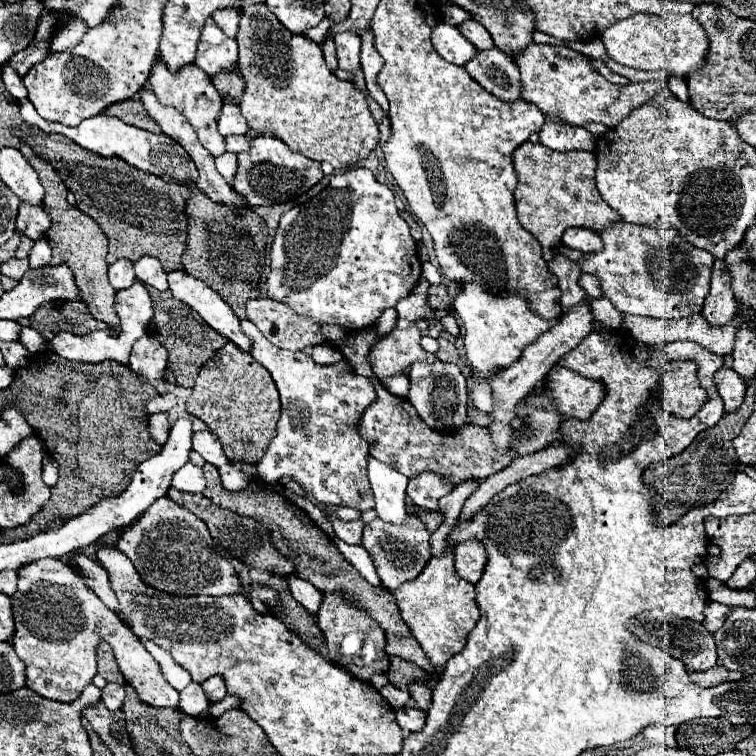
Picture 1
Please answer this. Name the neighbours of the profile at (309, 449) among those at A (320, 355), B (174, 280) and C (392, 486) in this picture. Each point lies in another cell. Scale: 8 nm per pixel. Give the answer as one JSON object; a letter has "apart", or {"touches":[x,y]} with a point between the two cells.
{"A":{"touches":[323,363]},"B":{"touches":[246,335]},"C":{"touches":[369,482]}}

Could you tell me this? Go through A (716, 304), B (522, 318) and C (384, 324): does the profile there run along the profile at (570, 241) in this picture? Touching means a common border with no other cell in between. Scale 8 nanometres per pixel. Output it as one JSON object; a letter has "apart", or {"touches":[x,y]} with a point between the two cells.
{"A":"apart","B":"apart","C":"apart"}

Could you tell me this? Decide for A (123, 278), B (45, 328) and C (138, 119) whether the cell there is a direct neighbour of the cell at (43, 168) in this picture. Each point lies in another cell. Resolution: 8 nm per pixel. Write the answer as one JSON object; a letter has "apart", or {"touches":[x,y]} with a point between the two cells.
{"A":{"touches":[108,279]},"B":{"touches":[95,317]},"C":"apart"}

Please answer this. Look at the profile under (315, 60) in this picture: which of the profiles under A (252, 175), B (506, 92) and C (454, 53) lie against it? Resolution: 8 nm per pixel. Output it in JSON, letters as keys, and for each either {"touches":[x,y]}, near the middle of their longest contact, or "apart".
{"A":{"touches":[288,146]},"B":"apart","C":"apart"}

